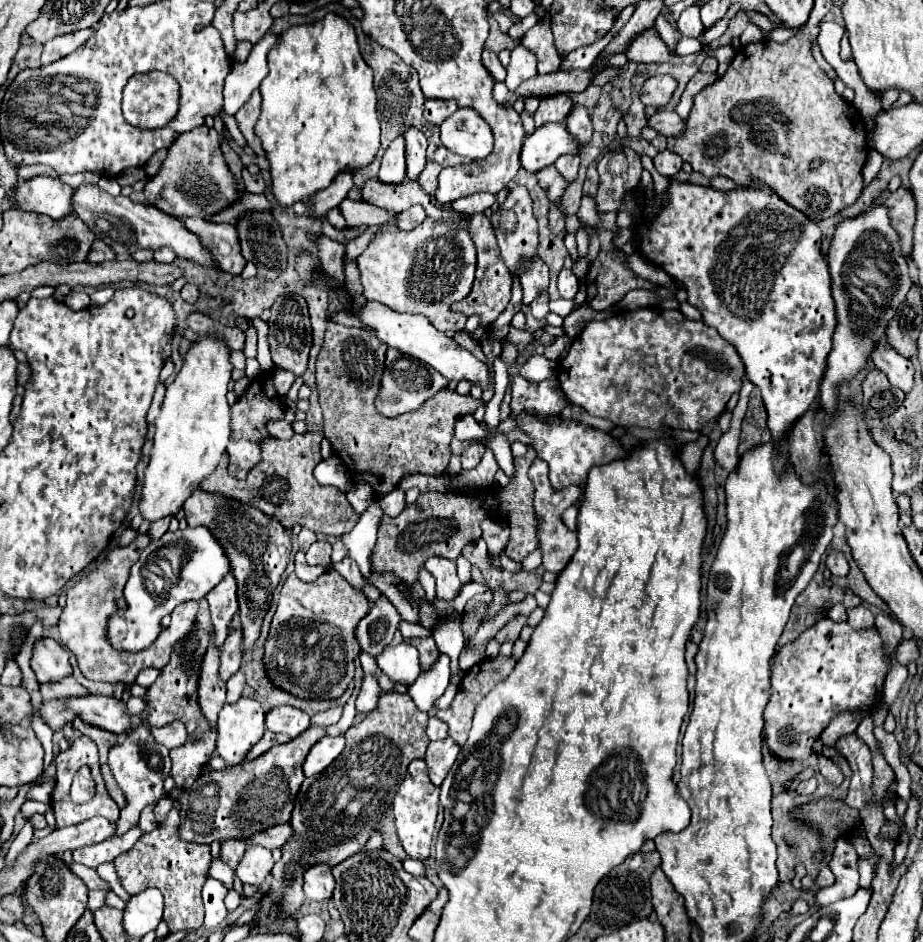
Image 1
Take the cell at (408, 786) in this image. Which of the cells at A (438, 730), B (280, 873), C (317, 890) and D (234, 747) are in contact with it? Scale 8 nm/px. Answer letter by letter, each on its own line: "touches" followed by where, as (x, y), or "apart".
A: apart
B: touches (402, 781)
C: apart
D: apart

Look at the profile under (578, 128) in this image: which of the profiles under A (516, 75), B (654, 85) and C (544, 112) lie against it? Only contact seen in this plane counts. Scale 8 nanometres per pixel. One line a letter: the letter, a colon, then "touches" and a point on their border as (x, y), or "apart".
A: apart
B: apart
C: touches (569, 112)

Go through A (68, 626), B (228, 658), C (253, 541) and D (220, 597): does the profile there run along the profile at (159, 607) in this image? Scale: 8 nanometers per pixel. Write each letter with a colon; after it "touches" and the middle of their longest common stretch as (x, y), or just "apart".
A: touches (121, 650)
B: apart
C: touches (215, 539)
D: touches (216, 585)

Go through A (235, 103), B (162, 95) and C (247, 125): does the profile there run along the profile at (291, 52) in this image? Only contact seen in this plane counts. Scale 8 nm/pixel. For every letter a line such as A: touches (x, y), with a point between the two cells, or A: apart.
A: touches (267, 61)
B: apart
C: touches (255, 124)

